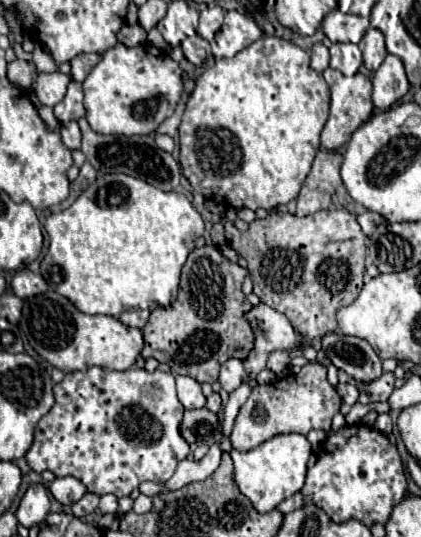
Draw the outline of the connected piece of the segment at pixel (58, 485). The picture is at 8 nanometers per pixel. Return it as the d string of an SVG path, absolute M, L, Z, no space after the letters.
M57 477L49 485L49 491L65 507L71 507L73 503L77 503L87 493L85 485L79 479L75 479L75 477Z

